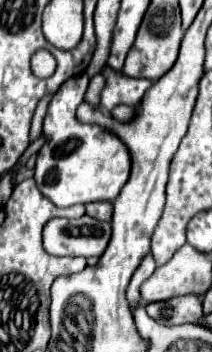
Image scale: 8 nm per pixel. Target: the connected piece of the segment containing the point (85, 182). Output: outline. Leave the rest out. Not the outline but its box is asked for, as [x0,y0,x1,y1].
[36,76,132,206]

